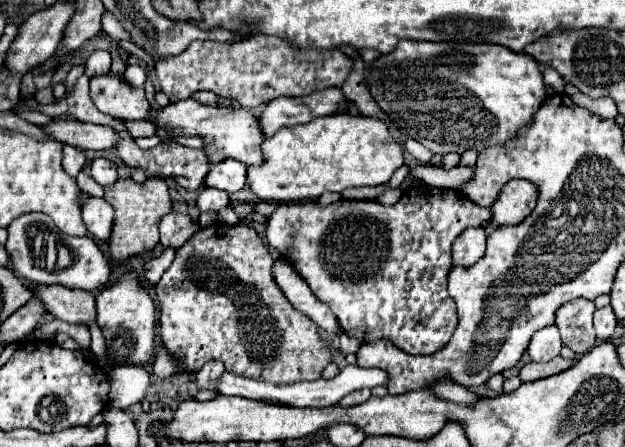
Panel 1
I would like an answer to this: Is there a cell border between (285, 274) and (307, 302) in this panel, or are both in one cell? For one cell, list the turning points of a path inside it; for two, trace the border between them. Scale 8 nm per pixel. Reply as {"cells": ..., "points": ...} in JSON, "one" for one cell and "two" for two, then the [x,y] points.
{"cells":"one","points":[[298,288]]}

